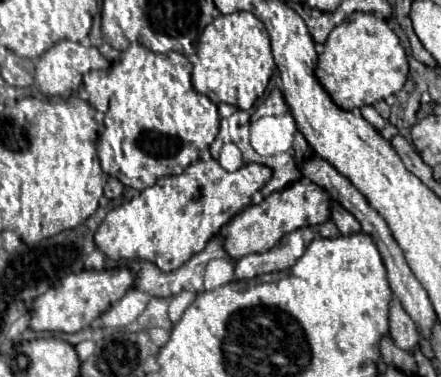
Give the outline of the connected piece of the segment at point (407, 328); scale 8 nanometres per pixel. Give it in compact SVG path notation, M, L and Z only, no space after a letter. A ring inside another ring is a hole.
M398 299L390 301L390 337L400 349L410 353L418 347L418 339L420 339L416 325L408 317L408 313L402 309Z

